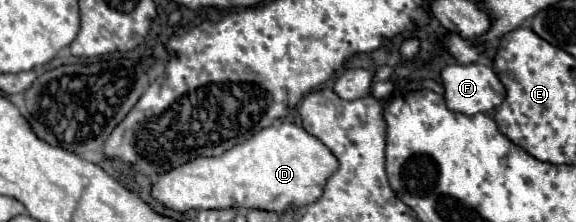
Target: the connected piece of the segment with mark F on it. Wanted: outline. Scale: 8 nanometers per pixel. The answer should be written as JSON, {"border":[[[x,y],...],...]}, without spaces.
{"border":[[[452,64],[442,70],[442,80],[444,80],[444,88],[446,88],[446,94],[444,94],[446,104],[454,112],[492,114],[494,108],[498,108],[498,104],[502,104],[502,100],[506,98],[506,88],[498,80],[498,74],[494,72],[494,68],[490,64],[466,64],[466,66]]]}

